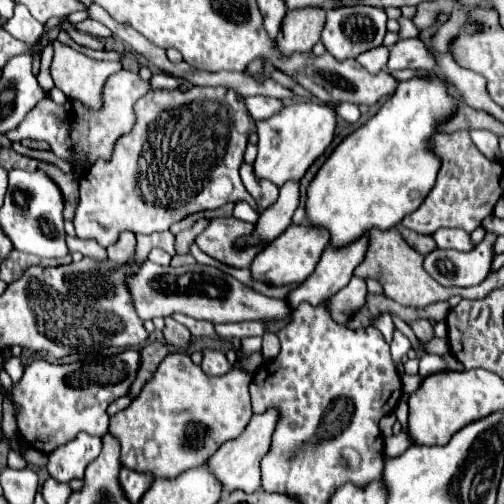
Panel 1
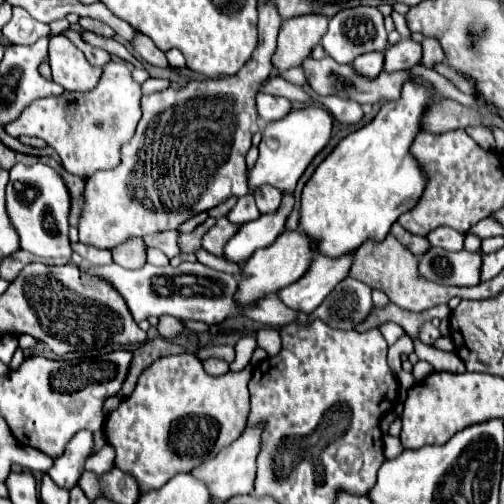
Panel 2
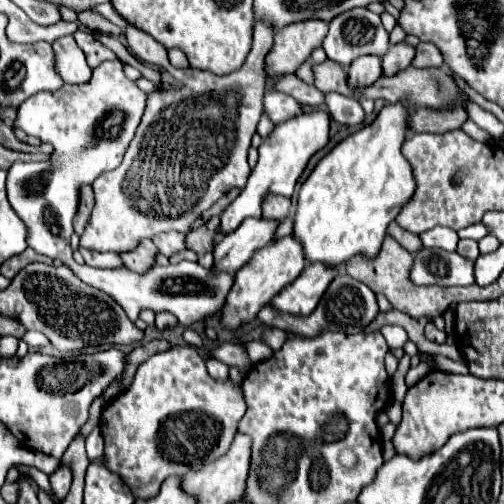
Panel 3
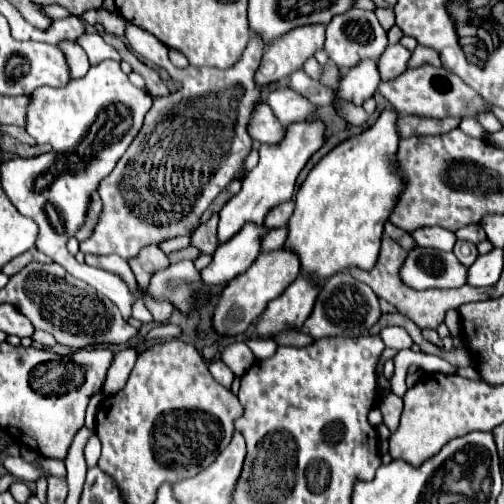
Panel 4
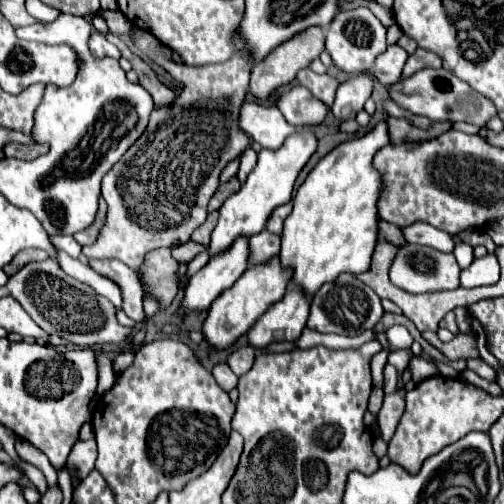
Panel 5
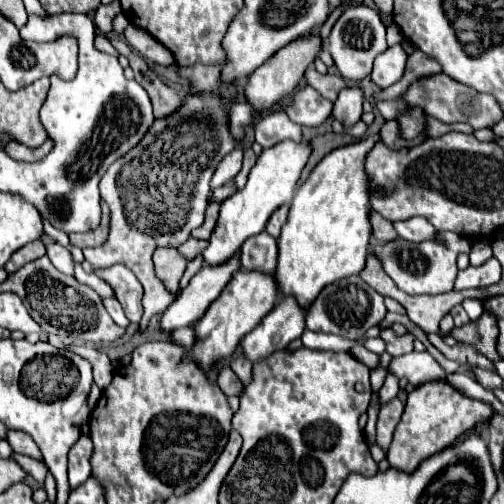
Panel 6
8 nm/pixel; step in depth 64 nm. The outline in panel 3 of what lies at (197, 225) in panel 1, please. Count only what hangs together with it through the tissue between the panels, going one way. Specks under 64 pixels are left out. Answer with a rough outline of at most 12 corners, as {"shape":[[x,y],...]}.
{"shape":[[220,218],[186,234],[186,248],[202,256],[214,250],[214,236]]}

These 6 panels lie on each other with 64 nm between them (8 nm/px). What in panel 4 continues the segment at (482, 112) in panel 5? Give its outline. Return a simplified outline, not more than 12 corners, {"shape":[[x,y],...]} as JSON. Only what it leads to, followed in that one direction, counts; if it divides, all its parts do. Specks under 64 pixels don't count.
{"shape":[[436,66],[408,68],[378,92],[400,114],[476,118],[478,92]]}

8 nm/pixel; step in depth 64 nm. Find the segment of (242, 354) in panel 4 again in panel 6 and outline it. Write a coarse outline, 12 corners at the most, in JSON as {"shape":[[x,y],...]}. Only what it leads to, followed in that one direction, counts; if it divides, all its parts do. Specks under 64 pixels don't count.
{"shape":[[240,355],[231,364],[244,385],[252,380],[252,363]]}

